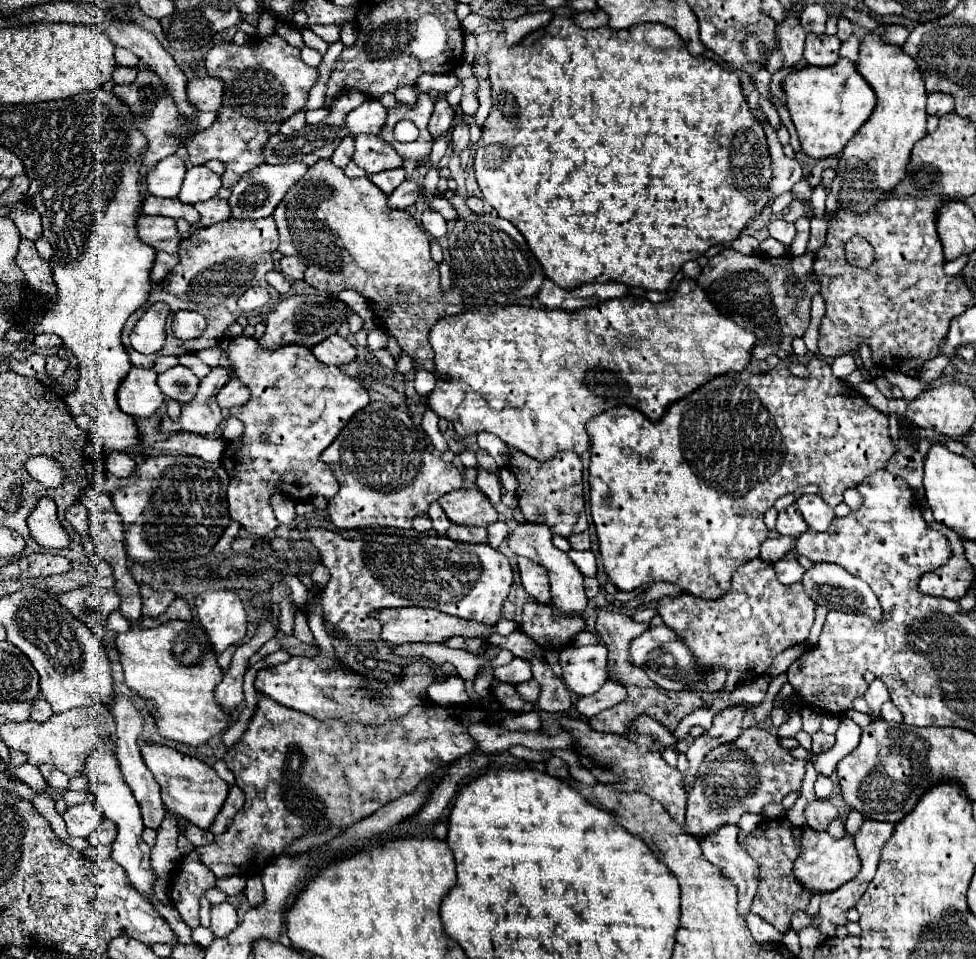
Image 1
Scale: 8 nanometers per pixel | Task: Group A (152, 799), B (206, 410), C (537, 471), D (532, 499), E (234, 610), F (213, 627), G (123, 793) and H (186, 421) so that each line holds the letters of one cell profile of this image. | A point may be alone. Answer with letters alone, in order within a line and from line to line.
A
B H
C D
E F
G

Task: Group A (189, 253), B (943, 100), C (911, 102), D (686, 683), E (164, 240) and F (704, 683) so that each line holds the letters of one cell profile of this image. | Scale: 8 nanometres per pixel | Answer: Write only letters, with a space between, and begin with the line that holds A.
A
B
C
D F
E

